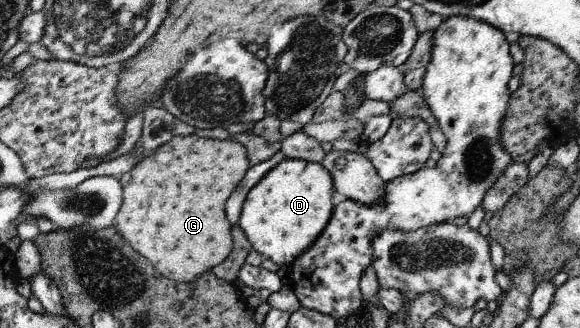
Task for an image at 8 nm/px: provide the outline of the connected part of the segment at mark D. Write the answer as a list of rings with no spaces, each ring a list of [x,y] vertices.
[[[283,158],[247,192],[239,226],[253,251],[286,270],[290,261],[323,231],[336,198],[331,176],[319,162]]]

